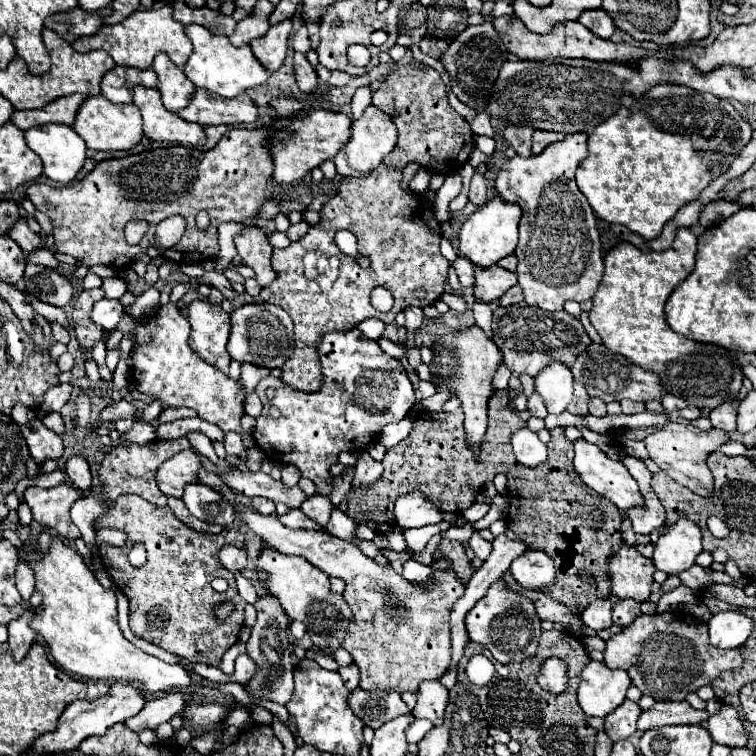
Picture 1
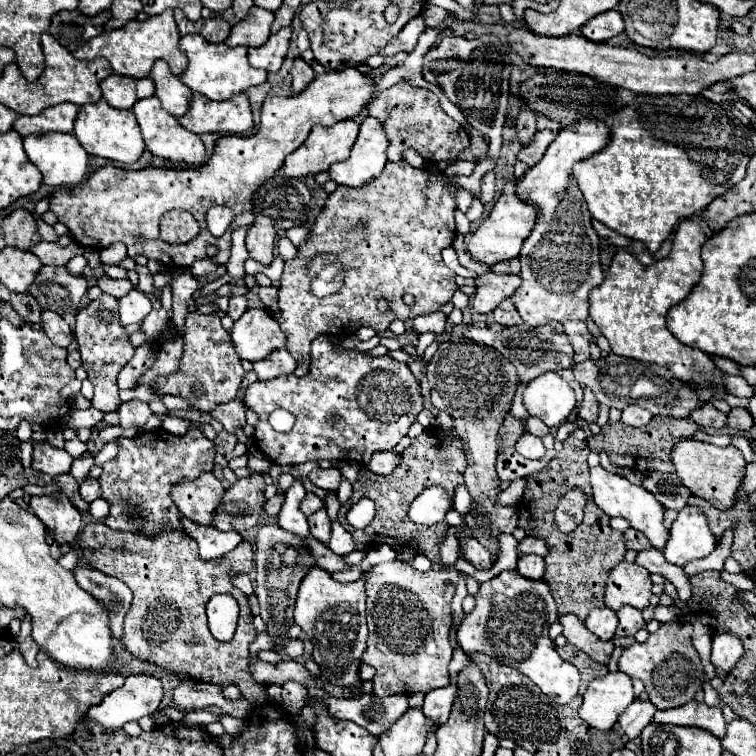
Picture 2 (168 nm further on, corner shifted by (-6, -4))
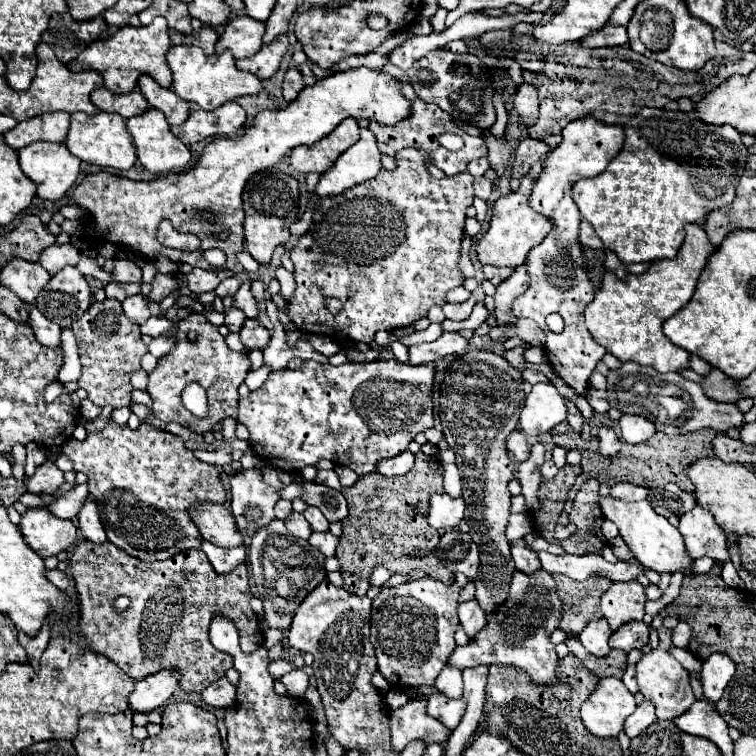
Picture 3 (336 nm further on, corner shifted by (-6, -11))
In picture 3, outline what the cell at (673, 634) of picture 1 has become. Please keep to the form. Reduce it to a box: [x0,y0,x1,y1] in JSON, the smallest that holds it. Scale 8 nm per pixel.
[636,627,694,719]

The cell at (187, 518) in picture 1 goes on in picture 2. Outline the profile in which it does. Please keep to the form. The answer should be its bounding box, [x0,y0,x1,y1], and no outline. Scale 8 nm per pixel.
[182,518,242,560]

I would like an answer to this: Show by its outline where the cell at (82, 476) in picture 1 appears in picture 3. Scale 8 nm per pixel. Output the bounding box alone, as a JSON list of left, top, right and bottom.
[78,495,106,543]

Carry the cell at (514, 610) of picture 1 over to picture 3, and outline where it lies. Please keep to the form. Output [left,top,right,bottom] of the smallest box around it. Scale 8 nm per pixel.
[448,569,572,701]

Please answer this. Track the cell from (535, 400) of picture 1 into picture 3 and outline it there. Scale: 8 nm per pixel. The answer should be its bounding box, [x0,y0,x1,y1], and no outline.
[518,441,546,509]

